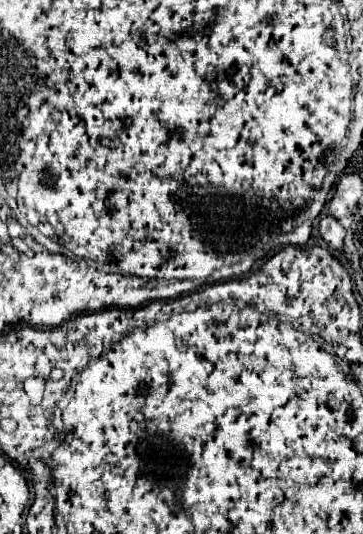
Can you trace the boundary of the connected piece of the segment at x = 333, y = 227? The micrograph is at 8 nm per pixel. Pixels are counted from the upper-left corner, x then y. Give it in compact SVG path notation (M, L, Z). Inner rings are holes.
M331 215L321 217L321 221L319 221L319 231L321 231L321 237L325 239L325 243L327 243L331 249L343 249L345 229L341 227L341 223L339 223L335 217L331 217Z

